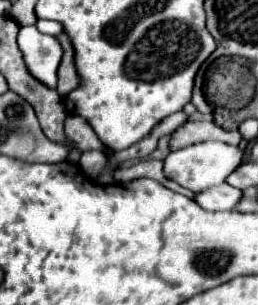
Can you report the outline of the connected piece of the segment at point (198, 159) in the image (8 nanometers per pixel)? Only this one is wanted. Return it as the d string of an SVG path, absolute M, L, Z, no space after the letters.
M206 141L198 145L190 145L178 151L172 151L164 159L164 175L178 185L190 189L192 193L198 193L202 189L208 189L212 185L224 183L224 179L242 163L242 151L238 147L220 143L220 141Z

